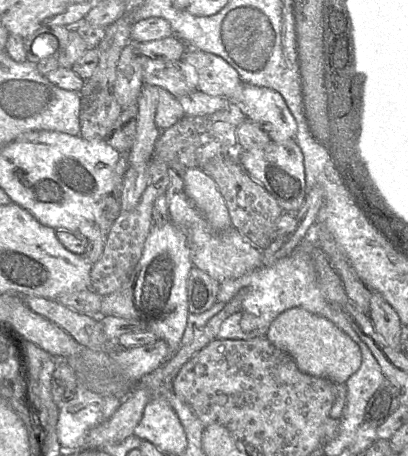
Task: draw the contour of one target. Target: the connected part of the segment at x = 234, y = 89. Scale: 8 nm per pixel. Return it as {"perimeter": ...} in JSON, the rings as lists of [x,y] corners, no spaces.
{"perimeter":[[[185,49],[181,60],[196,69],[202,92],[229,100],[239,98],[245,83],[236,69],[223,58],[198,49]]]}

